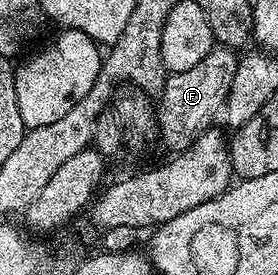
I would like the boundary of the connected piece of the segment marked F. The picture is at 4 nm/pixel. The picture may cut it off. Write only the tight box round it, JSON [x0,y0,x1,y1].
[154,45,238,153]

